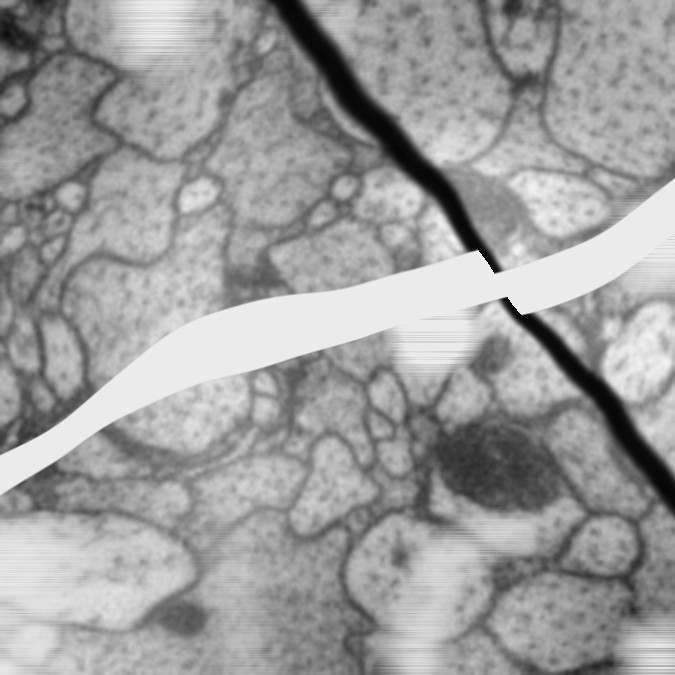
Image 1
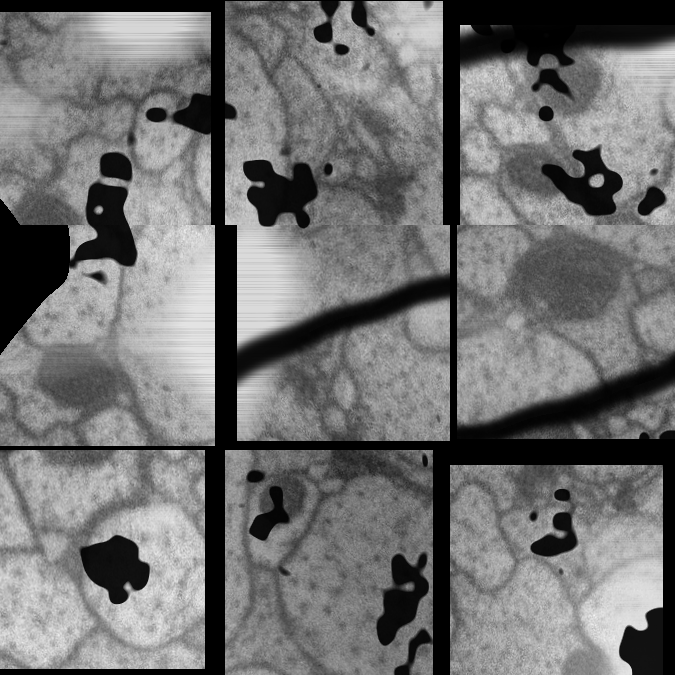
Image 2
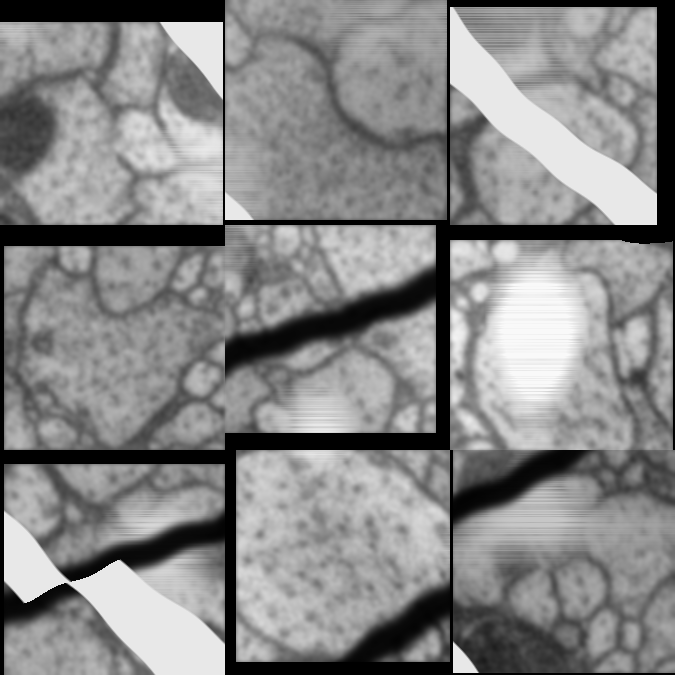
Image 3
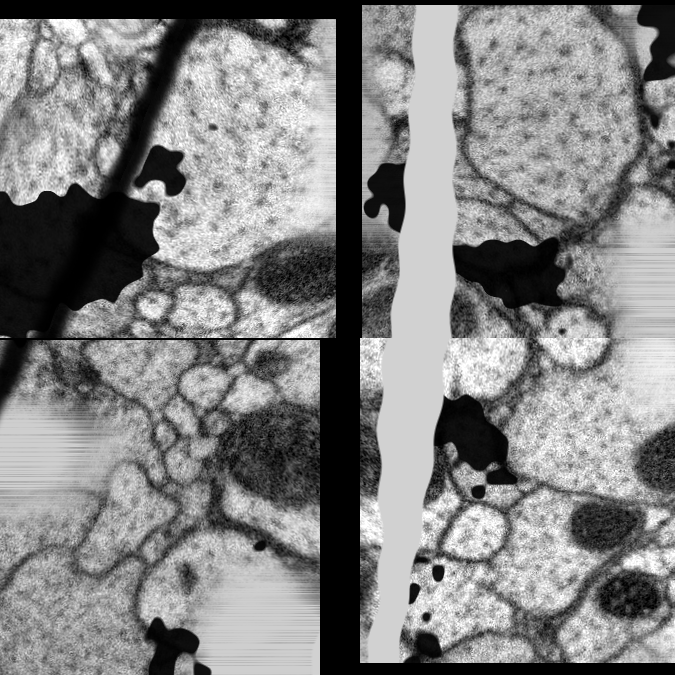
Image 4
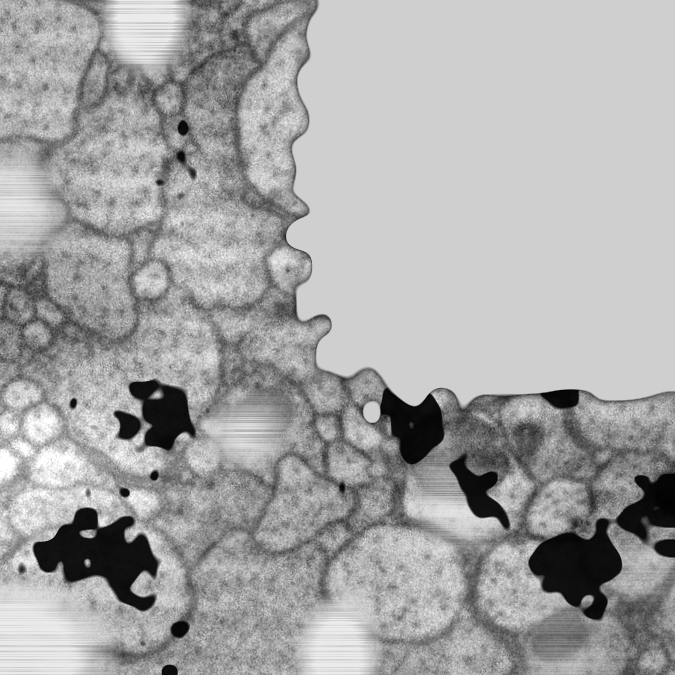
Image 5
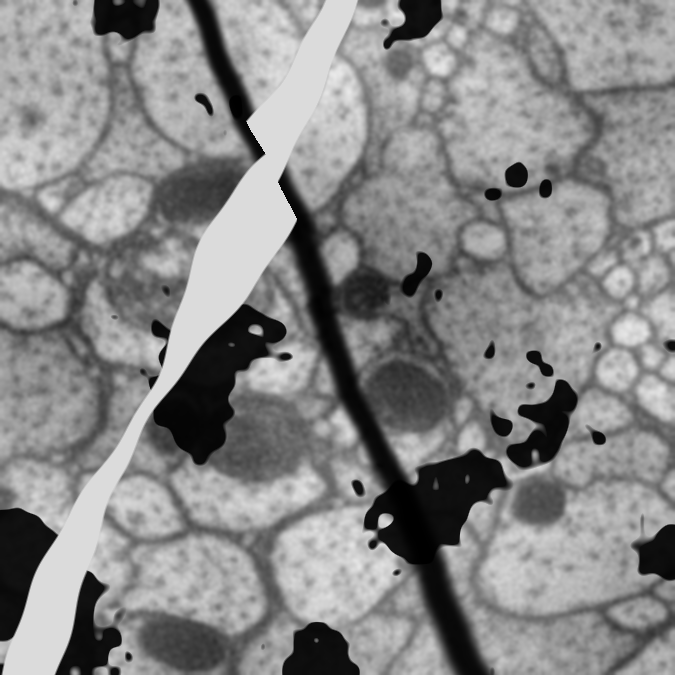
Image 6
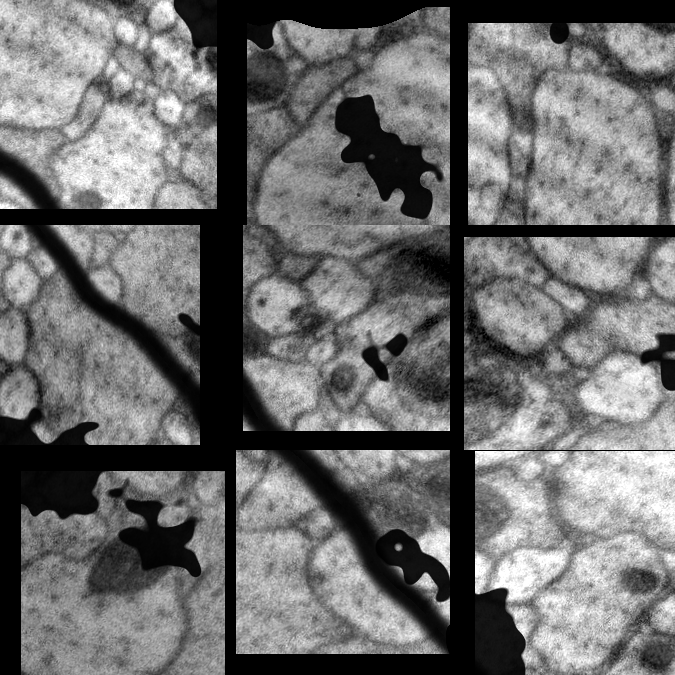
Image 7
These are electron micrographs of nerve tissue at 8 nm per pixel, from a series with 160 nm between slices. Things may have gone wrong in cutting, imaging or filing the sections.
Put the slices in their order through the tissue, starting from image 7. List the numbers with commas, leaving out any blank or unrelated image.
7, 6, 5, 3, 4, 1, 2

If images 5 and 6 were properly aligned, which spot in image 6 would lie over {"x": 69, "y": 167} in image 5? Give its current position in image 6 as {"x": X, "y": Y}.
{"x": 586, "y": 118}

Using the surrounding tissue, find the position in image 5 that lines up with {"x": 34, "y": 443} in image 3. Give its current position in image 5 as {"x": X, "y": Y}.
{"x": 221, "y": 459}

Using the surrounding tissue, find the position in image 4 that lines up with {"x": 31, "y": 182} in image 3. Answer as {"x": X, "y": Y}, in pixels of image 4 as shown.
{"x": 606, "y": 556}

